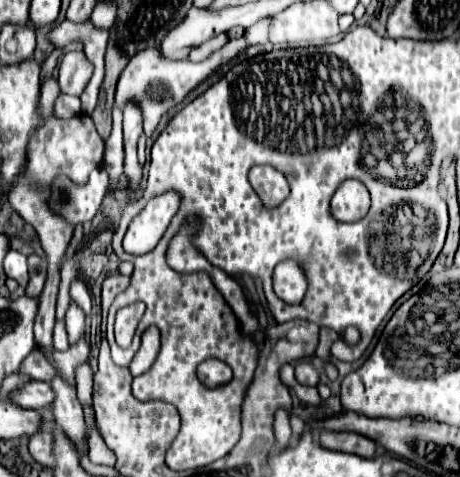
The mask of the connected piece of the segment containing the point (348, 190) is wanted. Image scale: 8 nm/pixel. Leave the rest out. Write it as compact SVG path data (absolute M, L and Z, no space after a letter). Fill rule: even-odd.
M354 179L341 183L330 200L331 214L340 222L358 221L358 218L338 218L338 214L343 216L360 215L367 212L369 208L370 192L362 186L362 182Z

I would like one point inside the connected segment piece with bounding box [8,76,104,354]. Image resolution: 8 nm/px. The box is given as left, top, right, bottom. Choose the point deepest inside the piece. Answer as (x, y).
(72, 147)

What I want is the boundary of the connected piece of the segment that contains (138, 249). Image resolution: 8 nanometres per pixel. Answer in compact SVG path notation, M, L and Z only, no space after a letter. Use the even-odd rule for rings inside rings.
M166 190L150 198L144 210L130 222L122 243L124 250L140 255L154 249L178 208L180 194L176 190Z

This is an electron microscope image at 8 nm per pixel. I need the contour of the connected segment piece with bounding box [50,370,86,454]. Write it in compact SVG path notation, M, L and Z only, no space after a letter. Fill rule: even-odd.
M56 370L54 380L50 380L50 386L54 390L54 416L58 420L58 426L64 430L64 434L74 440L74 444L78 446L78 452L82 454L86 448L86 440L84 440L84 414L82 414L82 404L78 402L76 396L76 386L68 384L66 378Z

